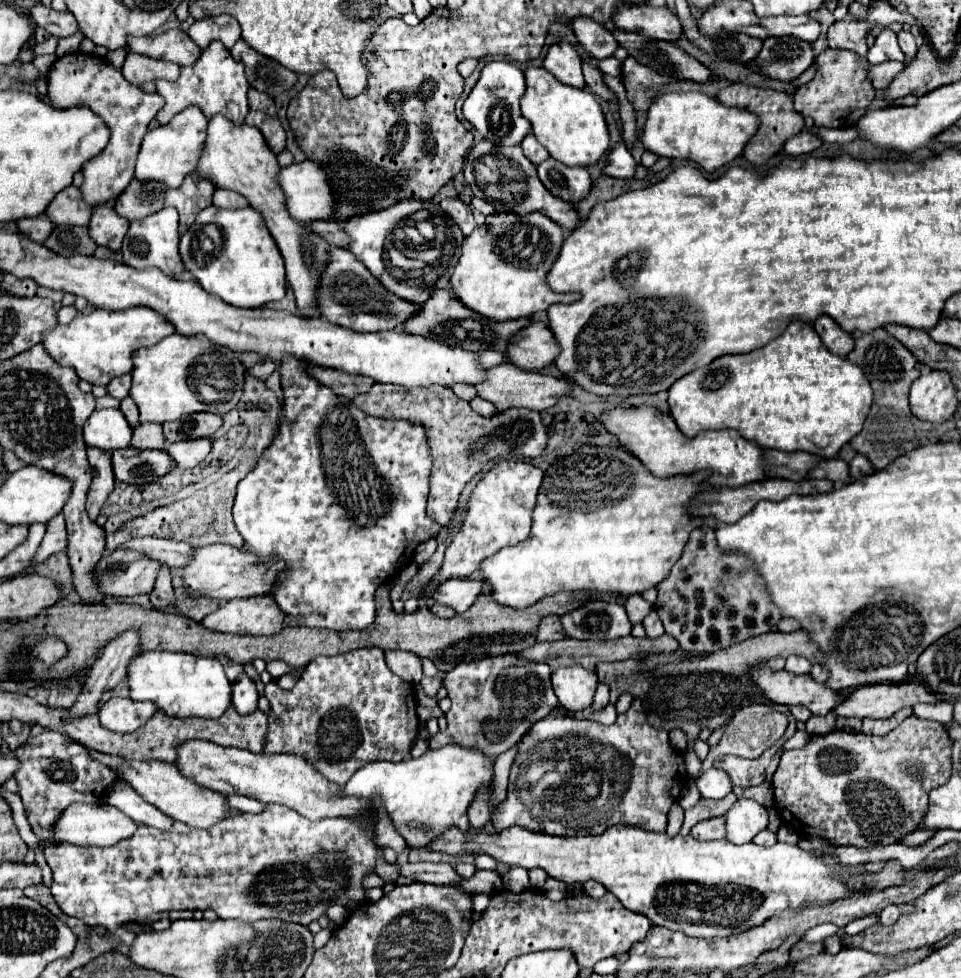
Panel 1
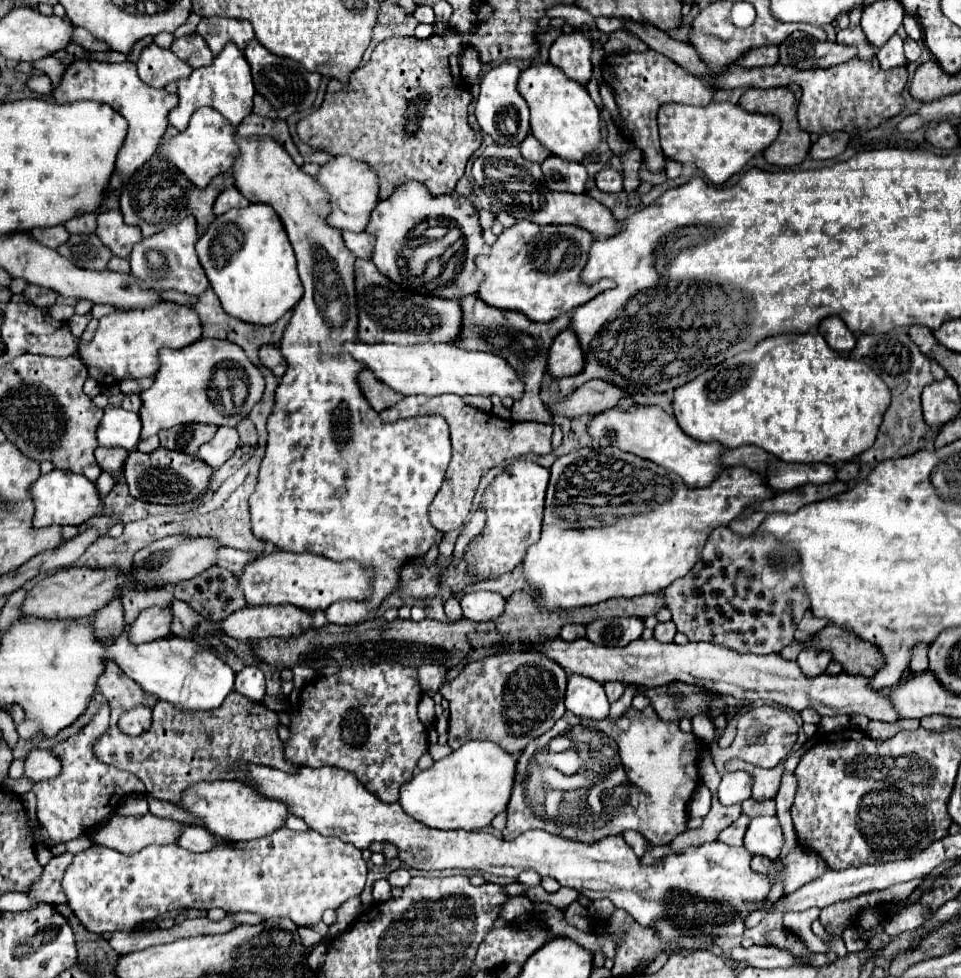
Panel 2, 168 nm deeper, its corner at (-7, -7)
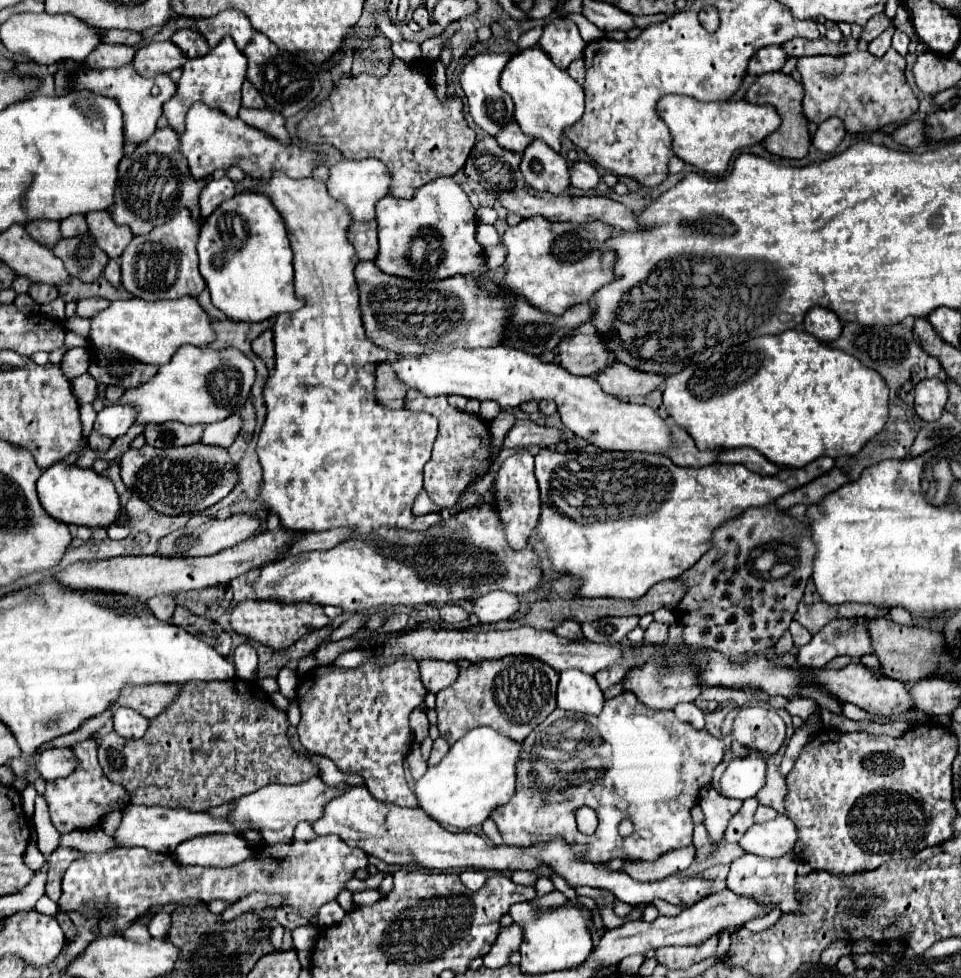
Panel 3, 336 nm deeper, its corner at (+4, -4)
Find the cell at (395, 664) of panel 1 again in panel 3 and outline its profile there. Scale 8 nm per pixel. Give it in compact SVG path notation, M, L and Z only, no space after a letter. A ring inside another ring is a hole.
M422 660L420 662L420 674L422 684L428 692L440 692L448 684L452 684L458 676L460 668L456 662L440 662L440 660Z

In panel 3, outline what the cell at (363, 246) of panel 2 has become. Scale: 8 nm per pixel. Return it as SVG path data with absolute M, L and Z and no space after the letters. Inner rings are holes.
M376 220L354 222L348 230L348 240L354 244L360 260L374 260L376 252L378 252Z

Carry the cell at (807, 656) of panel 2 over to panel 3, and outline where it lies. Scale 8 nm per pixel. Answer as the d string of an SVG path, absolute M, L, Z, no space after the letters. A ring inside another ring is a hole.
M840 618L814 634L812 642L798 650L798 664L804 668L824 668L834 656L872 654L866 618Z

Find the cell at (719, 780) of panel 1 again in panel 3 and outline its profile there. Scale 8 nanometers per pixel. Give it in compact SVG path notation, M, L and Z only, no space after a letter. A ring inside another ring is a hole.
M752 752L744 758L734 758L720 780L722 794L726 798L736 798L736 800L752 798L764 786L764 776L766 776L764 754Z

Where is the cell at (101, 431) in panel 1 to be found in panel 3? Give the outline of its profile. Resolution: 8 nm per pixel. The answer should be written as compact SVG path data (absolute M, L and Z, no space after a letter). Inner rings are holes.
M118 402L118 404L104 406L98 412L94 430L116 440L118 436L124 436L134 422L136 422L136 408L128 408L128 404Z

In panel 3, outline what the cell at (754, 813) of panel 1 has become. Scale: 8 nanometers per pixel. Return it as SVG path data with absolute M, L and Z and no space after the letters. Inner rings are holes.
M778 816L776 820L754 824L740 840L740 846L756 856L764 858L782 858L794 852L798 840L796 826L790 818Z

